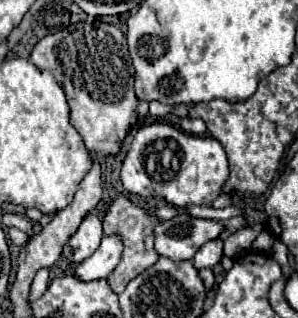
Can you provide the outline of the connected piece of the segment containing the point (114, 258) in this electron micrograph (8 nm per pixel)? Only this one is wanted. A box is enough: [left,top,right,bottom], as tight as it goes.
[76,233,122,281]

